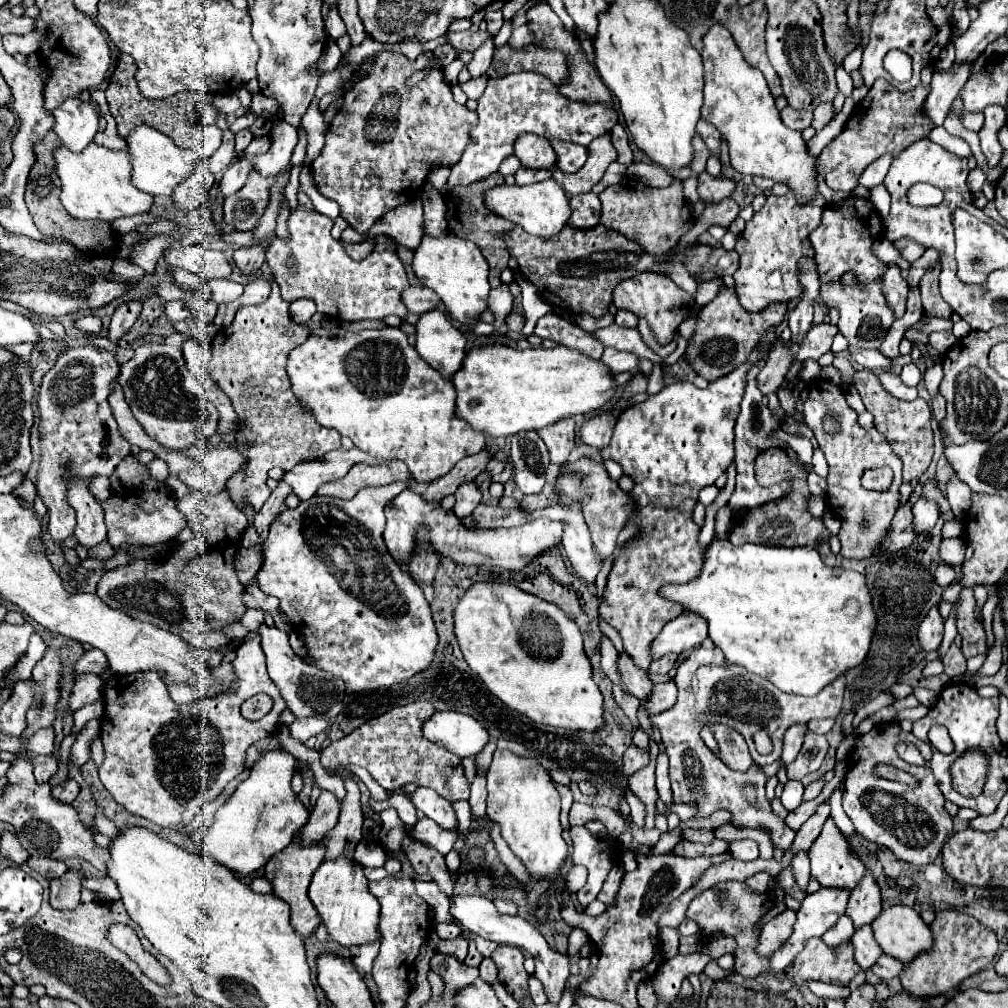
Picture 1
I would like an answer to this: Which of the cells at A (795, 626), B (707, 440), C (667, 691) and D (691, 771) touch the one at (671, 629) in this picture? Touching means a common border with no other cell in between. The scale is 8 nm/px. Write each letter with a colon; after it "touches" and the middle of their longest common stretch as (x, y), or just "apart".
A: touches (702, 616)
B: touches (659, 632)
C: apart
D: touches (687, 653)

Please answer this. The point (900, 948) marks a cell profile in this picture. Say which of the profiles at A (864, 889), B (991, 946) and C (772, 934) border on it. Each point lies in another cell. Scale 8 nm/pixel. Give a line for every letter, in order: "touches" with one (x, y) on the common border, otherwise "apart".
A: touches (876, 917)
B: touches (924, 950)
C: apart

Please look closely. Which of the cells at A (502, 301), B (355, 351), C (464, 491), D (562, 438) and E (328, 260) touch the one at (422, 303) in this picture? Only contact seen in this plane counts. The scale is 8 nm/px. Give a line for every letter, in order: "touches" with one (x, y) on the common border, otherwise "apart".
A: apart
B: apart
C: apart
D: apart
E: touches (403, 300)

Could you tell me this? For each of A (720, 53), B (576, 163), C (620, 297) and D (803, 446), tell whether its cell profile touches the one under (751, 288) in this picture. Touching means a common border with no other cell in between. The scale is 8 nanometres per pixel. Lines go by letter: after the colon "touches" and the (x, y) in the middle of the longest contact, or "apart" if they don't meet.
A: touches (799, 200)
B: apart
C: apart
D: apart

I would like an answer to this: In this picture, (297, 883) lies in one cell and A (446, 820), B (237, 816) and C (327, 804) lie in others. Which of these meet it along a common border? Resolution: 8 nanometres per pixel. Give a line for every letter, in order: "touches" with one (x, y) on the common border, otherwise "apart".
A: apart
B: touches (281, 850)
C: touches (311, 842)

